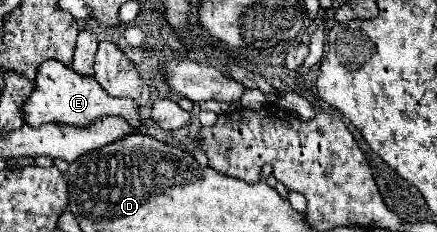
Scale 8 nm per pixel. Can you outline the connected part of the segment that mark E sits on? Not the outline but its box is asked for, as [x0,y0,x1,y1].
[23,59,141,129]

